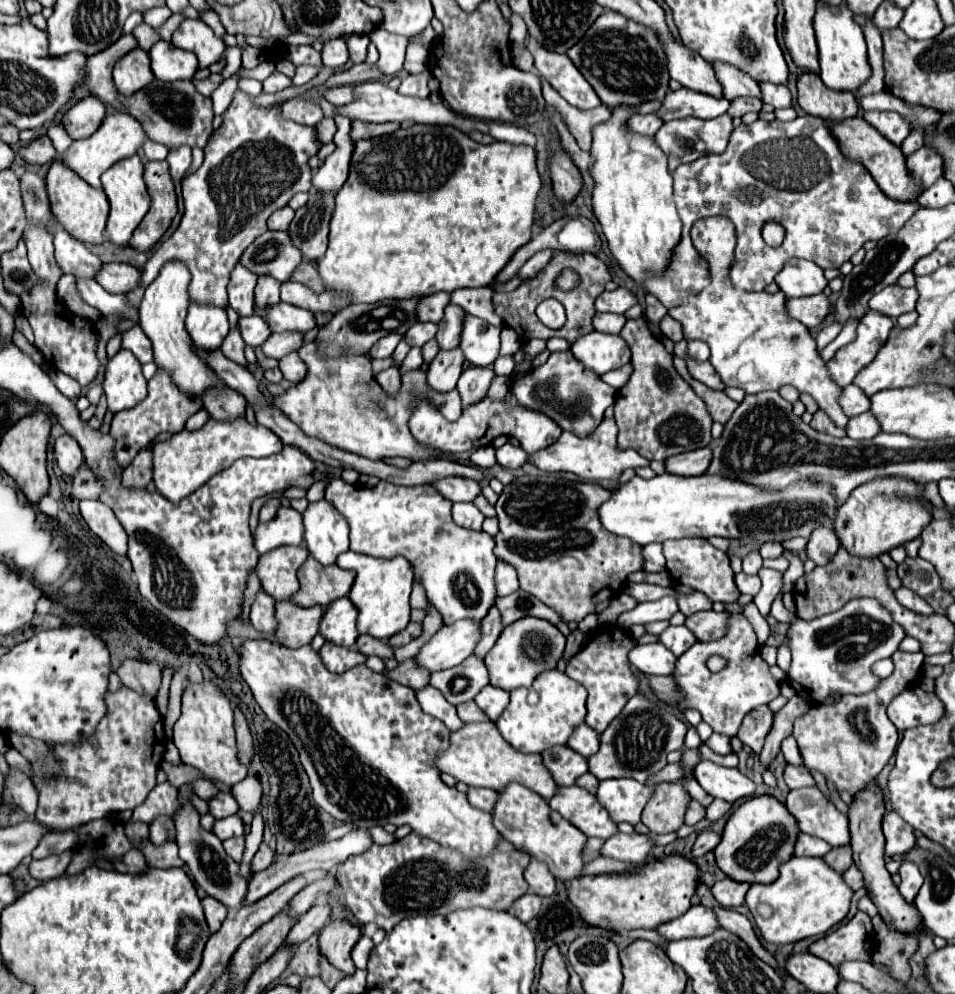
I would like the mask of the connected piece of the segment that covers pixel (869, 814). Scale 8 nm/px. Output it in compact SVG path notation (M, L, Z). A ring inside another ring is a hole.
M870 783L866 789L862 789L854 795L850 809L848 809L850 837L852 837L850 845L854 851L854 863L864 873L864 885L868 889L868 895L872 897L874 905L878 907L878 913L884 917L884 921L888 921L888 925L892 925L894 929L900 929L904 933L922 933L920 913L916 913L914 905L908 905L900 897L898 887L894 885L890 873L884 867L884 835L880 829L884 813L886 813L886 803L884 803L884 795L882 795L882 789L878 787L878 783Z

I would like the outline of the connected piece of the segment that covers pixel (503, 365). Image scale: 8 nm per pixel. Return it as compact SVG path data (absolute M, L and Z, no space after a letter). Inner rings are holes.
M513 355L499 356L493 363L493 370L496 375L510 376L515 368Z

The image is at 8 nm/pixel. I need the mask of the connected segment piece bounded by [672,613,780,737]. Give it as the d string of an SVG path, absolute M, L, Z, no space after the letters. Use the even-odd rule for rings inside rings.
M732 613L726 637L710 643L698 641L682 657L678 657L672 677L678 681L680 693L684 695L684 703L678 709L698 709L702 713L702 719L716 733L728 737L734 737L738 733L740 721L748 711L756 709L756 705L770 703L780 695L780 681L772 677L768 663L760 657L756 635L742 613ZM712 655L726 659L724 669L718 673L712 673L706 667L706 661Z

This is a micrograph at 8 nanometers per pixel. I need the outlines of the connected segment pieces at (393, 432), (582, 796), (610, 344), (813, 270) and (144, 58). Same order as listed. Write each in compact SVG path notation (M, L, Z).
M316 341L304 343L298 353L308 365L308 375L302 383L290 387L280 397L270 397L270 401L288 415L306 435L316 437L332 447L350 451L368 459L386 457L406 457L410 461L426 461L442 455L440 449L420 445L410 429L408 419L412 413L412 389L426 391L426 369L418 367L404 373L402 385L396 395L388 395L380 383L374 379L368 355L340 355L340 357L320 357L320 345Z
M578 785L560 787L560 791L548 803L574 827L578 827L586 837L608 839L618 833L618 827L608 815L608 811L598 803L592 793Z
M600 331L580 337L572 345L572 353L578 361L582 361L588 369L596 371L598 375L604 375L612 369L630 363L630 349L626 341L620 335Z
M790 259L774 279L788 299L818 295L828 285L824 271L806 259Z
M140 47L128 53L124 59L120 59L112 71L112 81L114 81L116 91L126 97L144 89L152 79L154 75L150 71L148 53Z

